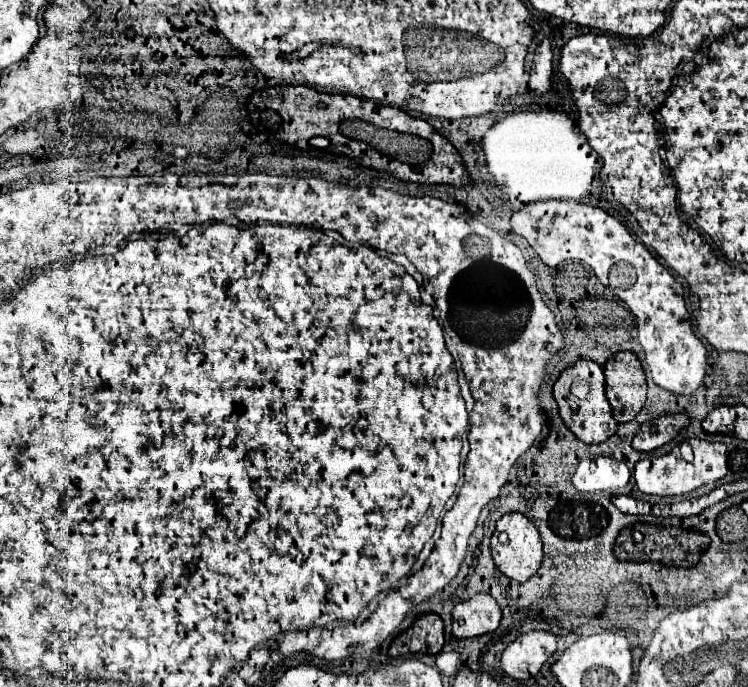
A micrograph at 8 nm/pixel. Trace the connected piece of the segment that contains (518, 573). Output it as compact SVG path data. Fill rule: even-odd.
M511 512L505 514L497 522L497 530L491 536L491 550L497 568L511 580L525 582L529 580L541 566L543 560L543 546L539 530L533 522L519 514ZM499 532L507 532L507 542L501 544L497 540Z

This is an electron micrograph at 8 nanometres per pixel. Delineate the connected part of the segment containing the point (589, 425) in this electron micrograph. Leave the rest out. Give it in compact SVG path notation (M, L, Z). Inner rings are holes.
M579 360L573 368L567 368L553 386L555 400L559 404L559 414L565 426L585 444L599 444L611 438L617 432L617 422L613 418L611 404L605 396L605 378L603 368L595 362Z

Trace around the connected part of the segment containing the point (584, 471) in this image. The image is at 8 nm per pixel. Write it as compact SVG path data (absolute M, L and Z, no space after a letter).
M599 456L591 460L583 460L573 476L573 484L581 492L597 492L597 490L613 490L623 488L631 478L631 470L609 456Z

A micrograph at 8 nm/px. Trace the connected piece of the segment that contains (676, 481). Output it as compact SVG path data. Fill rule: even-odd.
M693 438L691 442L693 442L693 454L695 454L693 462L683 460L683 456L677 450L673 450L671 454L665 454L665 456L649 456L645 460L639 460L635 464L635 472L633 472L633 476L637 480L637 488L643 494L655 494L655 496L687 494L703 484L721 480L729 472L729 466L727 466L729 450L723 442L707 442L707 440L697 440L697 438Z

